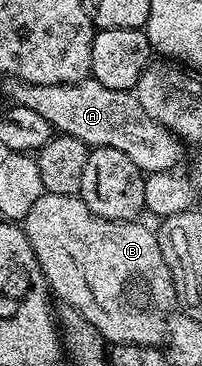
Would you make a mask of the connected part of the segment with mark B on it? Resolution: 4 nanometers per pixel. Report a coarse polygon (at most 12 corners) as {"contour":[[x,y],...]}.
{"contour":[[43,191],[24,228],[55,298],[108,343],[166,340],[157,232]]}

